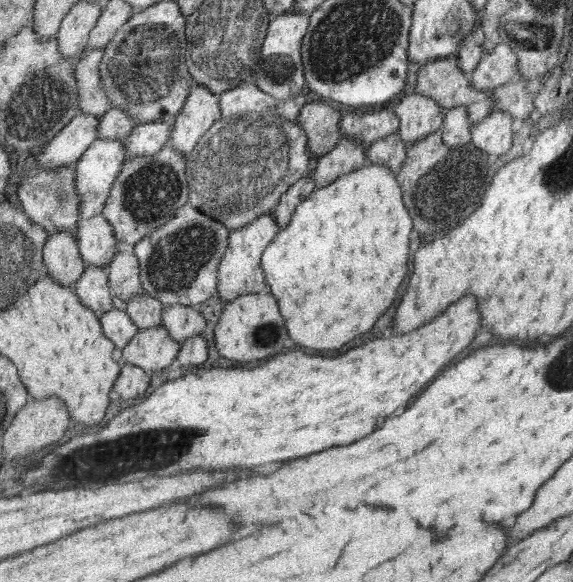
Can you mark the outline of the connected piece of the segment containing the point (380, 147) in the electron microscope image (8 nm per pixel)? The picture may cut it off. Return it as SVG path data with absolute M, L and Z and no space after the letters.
M398 131L370 145L367 159L372 164L385 164L398 173L407 160L408 147Z

